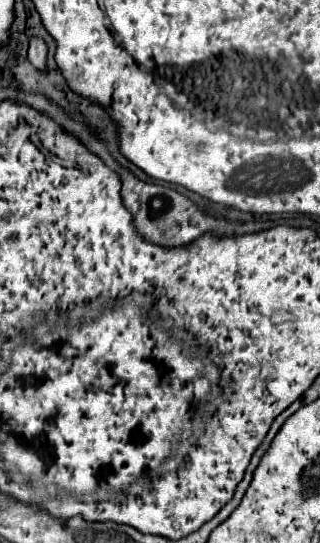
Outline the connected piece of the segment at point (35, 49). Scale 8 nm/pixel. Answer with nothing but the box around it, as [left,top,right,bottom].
[29,37,47,73]

